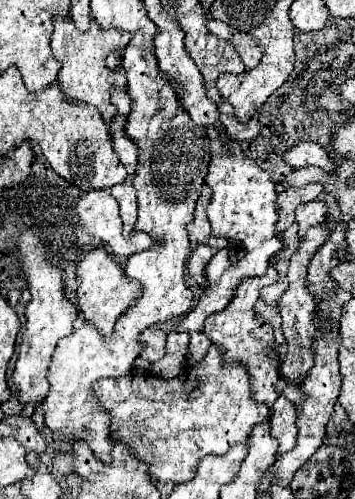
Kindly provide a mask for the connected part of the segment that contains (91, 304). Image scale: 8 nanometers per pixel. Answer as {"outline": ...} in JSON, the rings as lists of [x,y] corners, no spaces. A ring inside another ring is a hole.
{"outline":[[[104,247],[94,249],[86,255],[86,259],[76,269],[76,277],[80,281],[76,289],[76,309],[82,313],[84,321],[92,323],[104,335],[104,339],[108,339],[122,311],[132,303],[136,303],[136,297],[140,295],[140,289],[142,289],[140,283],[126,279],[124,267],[116,265]]]}

